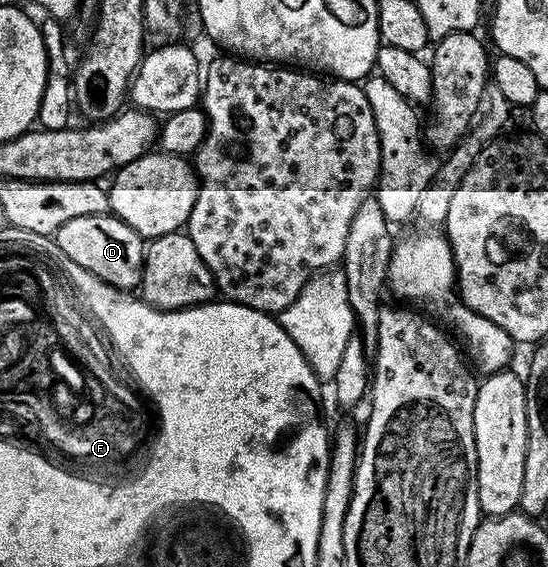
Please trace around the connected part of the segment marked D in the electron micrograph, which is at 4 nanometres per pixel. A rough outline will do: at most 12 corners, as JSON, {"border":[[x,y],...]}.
{"border":[[99,213],[70,219],[54,239],[107,285],[144,280],[145,238]]}

